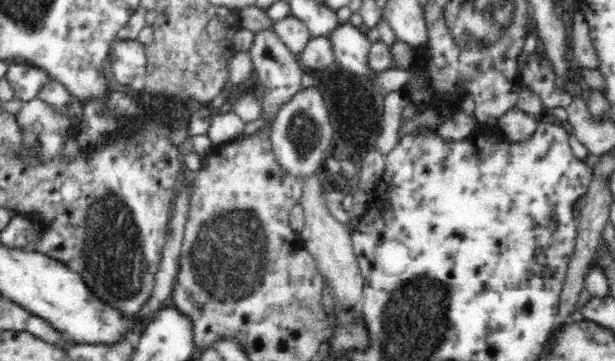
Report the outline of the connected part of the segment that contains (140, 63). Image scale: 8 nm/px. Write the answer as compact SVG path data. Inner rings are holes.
M115 39L108 50L108 59L119 84L135 91L144 88L147 68L145 44L133 39Z

